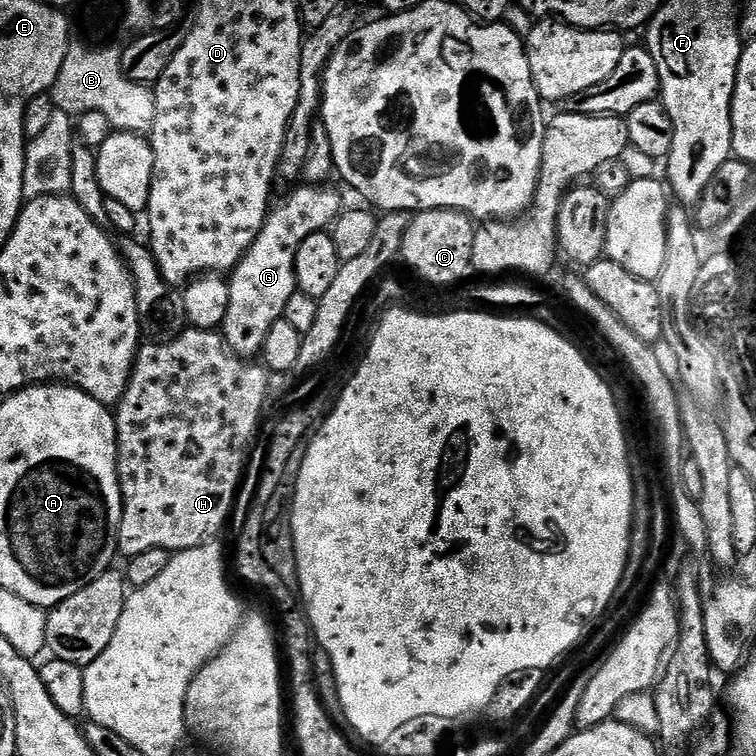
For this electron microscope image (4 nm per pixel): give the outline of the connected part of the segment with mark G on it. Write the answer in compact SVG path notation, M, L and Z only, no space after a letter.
M332 186L296 187L300 188L294 189L277 208L275 205L269 211L262 230L230 273L230 310L226 310L222 335L228 351L237 356L256 358L261 355L270 326L284 318L290 294L298 291L294 270L298 246L302 246L310 234L325 231L342 211L339 194L328 188Z

